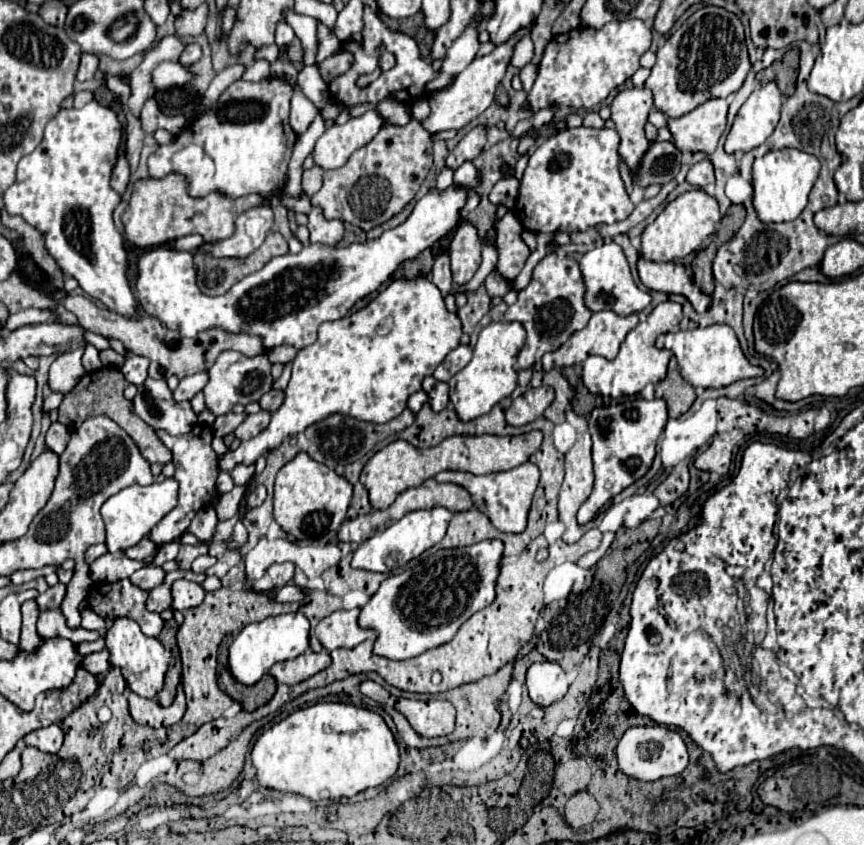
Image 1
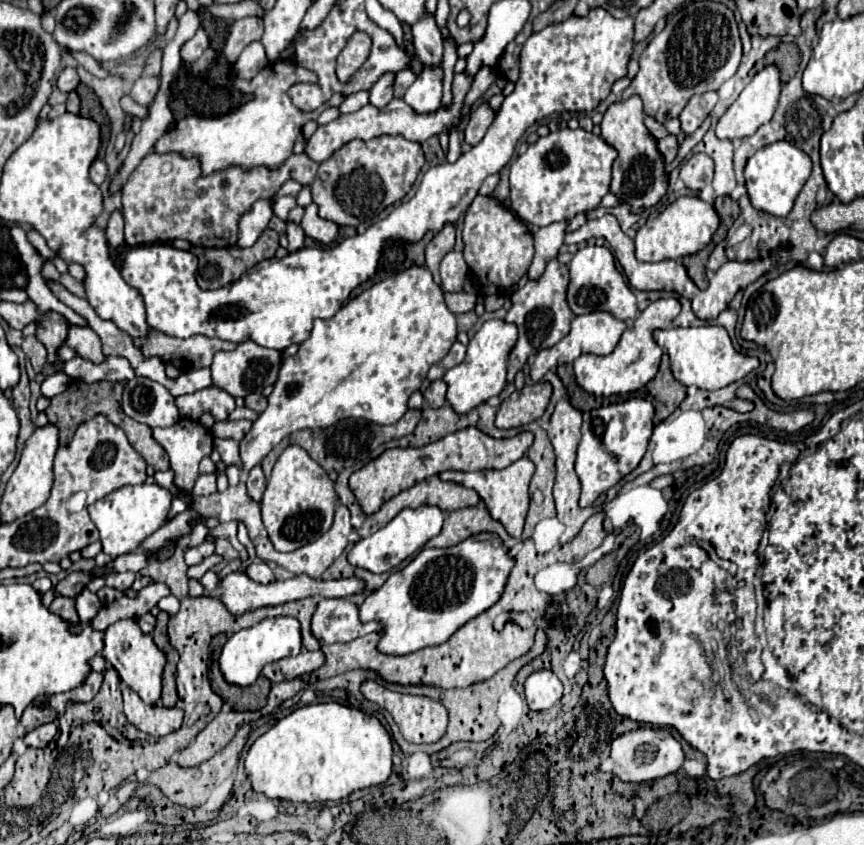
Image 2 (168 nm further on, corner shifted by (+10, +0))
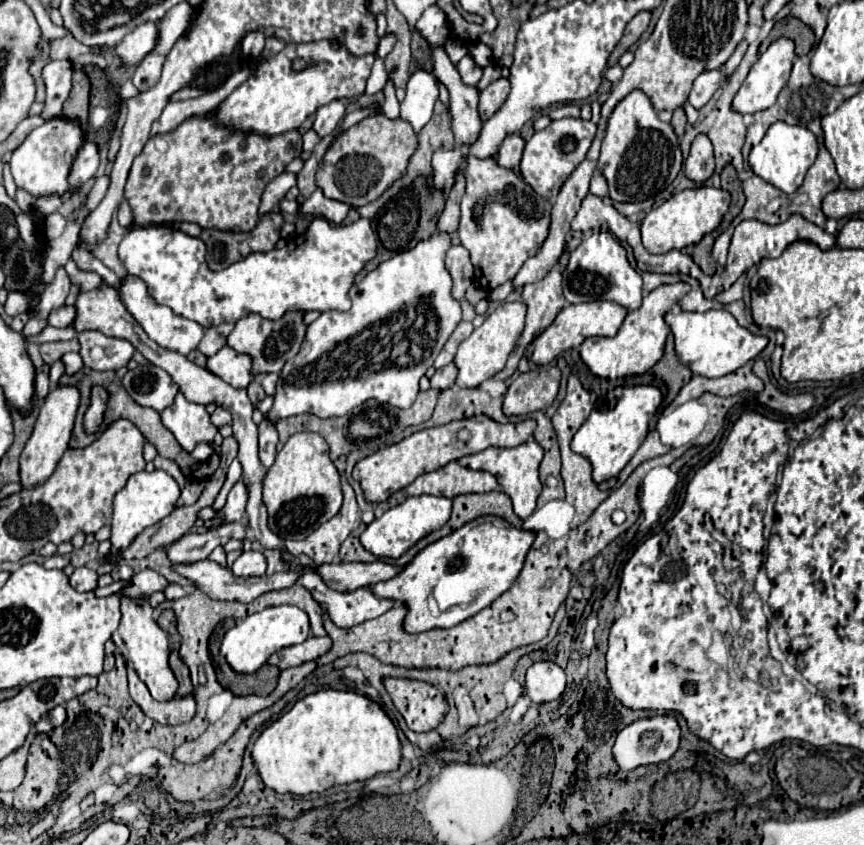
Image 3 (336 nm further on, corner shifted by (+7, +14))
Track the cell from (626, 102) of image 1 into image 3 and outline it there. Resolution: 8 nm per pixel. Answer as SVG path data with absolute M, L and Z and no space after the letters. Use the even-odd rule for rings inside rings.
M635 90L625 96L613 110L607 122L607 132L601 146L597 170L609 184L609 196L615 202L641 202L665 190L683 164L679 140L673 126L661 122L649 98Z

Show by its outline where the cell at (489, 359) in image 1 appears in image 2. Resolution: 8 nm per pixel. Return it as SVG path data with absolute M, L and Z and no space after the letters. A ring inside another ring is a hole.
M486 320L482 328L474 334L474 338L468 344L466 358L458 366L450 368L444 374L444 382L448 384L446 400L454 408L456 414L468 414L478 404L486 402L492 396L498 396L506 386L506 362L512 346L516 344L518 330L516 326L504 322L504 320Z

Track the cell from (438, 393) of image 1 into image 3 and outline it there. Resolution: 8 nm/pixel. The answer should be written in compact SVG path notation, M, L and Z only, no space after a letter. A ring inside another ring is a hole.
M451 362L451 364L439 368L433 374L431 388L435 388L435 390L447 390L447 388L451 388L455 384L455 378L457 378L457 366Z

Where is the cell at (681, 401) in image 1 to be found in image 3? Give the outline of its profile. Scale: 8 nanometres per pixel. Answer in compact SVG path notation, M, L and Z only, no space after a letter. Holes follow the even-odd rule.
M669 336L667 346L665 346L665 356L659 360L659 364L655 364L653 374L667 384L667 388L669 388L667 402L671 402L679 394L679 390L691 380L691 370L679 362L679 358L673 350L673 338L671 336Z

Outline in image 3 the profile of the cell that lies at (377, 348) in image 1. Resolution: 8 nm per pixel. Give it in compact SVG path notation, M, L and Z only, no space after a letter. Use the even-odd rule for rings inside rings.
M435 232L415 248L381 262L357 282L351 288L351 310L323 312L307 328L299 354L283 366L275 404L267 418L277 420L305 412L339 418L371 398L395 408L409 408L419 392L421 376L433 366L443 344L461 322L461 308L451 296L451 276L443 262L449 248L451 234ZM419 304L423 304L419 314L429 318L427 324L415 324L405 314L407 306Z

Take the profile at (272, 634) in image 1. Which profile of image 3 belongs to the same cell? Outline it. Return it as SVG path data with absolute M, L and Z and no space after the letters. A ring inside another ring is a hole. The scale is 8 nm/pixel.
M297 606L265 608L263 612L247 616L243 622L233 626L225 634L225 638L221 642L221 654L225 656L225 660L229 662L229 666L235 672L253 674L269 660L271 654L275 654L277 650L281 650L285 646L301 644L303 640L309 638L309 634L311 634L309 618L307 618L307 614L301 608L297 608Z

